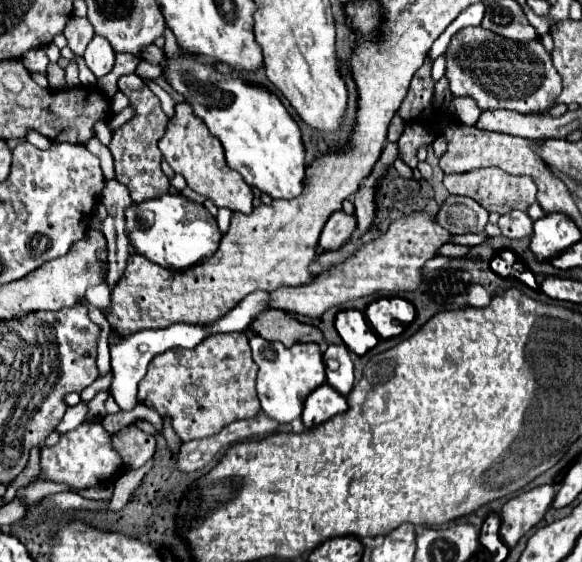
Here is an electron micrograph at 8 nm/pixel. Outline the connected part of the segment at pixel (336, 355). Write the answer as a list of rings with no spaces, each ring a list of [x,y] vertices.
[[[330,345],[324,353],[326,381],[342,395],[348,395],[354,385],[354,365],[346,345]]]

